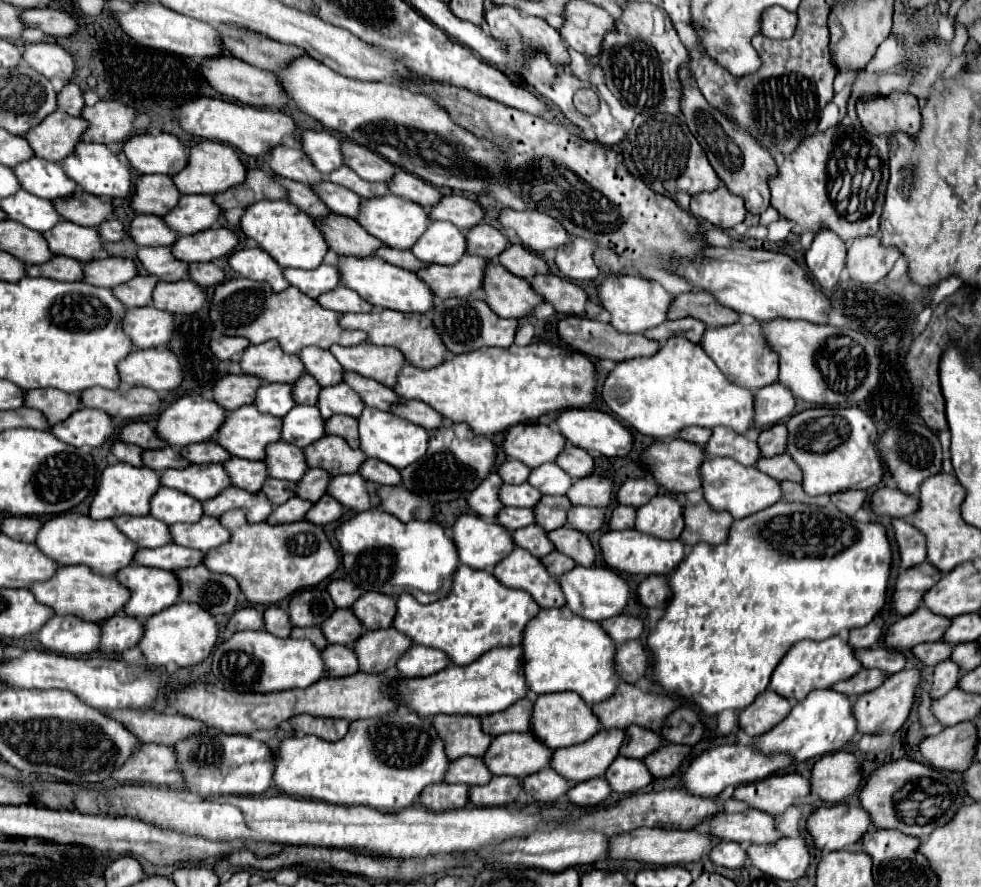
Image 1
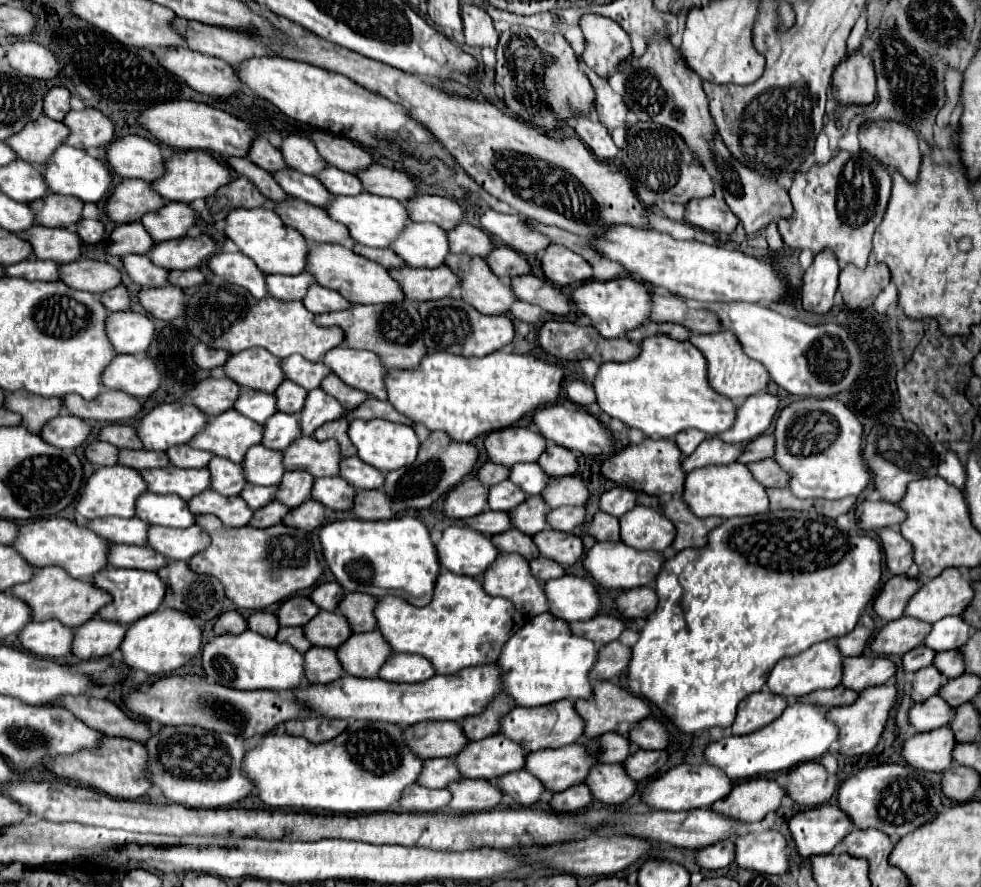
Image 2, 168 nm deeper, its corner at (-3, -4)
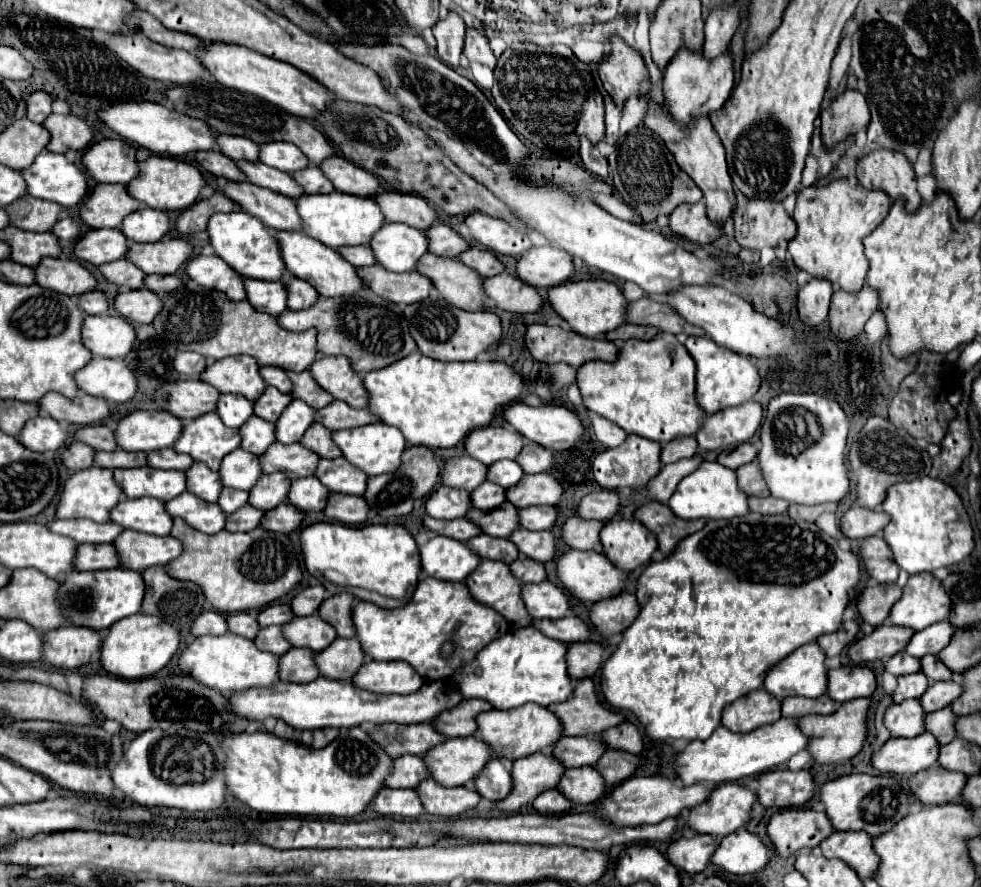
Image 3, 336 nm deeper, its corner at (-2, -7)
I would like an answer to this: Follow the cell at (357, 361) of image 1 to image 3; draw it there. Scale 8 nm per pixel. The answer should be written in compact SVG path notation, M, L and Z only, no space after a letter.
M323 356L311 364L309 372L323 386L331 392L337 400L351 404L353 408L365 408L369 402L369 392L363 384L363 376L353 370L353 364L347 356Z

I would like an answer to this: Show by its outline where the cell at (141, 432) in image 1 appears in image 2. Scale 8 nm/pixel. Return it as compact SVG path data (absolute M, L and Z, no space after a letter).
M112 423L106 425L98 431L98 439L106 441L116 447L126 447L126 449L142 449L142 443L134 431L134 427L124 425L124 423Z

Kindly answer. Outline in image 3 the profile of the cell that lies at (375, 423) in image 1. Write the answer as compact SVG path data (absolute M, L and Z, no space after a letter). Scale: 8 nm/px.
M383 422L367 424L367 426L359 426L359 428L351 428L351 430L337 430L337 432L333 432L333 440L341 448L343 456L353 466L361 468L367 476L395 472L399 468L399 464L401 464L403 450L407 448L407 442L405 442L403 434L399 432L399 428L387 426Z

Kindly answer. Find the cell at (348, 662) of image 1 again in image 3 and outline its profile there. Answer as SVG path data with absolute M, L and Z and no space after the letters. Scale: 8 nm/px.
M291 648L279 660L279 678L283 682L307 684L309 680L319 678L319 668L315 664L315 652L309 648Z

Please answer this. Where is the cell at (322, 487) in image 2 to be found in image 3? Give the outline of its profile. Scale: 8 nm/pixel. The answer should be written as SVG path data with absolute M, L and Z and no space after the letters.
M299 478L293 480L291 484L291 492L289 492L289 502L299 506L305 512L323 512L327 506L327 498L329 498L329 490L315 478Z

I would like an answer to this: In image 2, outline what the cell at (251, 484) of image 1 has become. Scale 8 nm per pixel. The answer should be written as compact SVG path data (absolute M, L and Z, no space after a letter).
M212 457L212 461L206 467L212 477L212 489L216 493L224 493L224 497L240 495L244 487L244 475L242 467L224 459L224 457Z

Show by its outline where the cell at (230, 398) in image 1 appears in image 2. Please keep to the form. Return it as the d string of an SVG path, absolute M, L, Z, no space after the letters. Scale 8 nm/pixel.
M204 379L196 383L186 397L192 405L196 405L208 417L224 413L232 409L234 401L240 395L240 387L232 379Z

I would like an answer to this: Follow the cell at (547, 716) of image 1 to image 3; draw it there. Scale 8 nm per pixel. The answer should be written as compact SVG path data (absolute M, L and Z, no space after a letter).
M525 704L511 710L491 710L483 712L477 720L483 742L487 742L501 758L517 760L531 756L541 750L551 750L559 738L563 738L563 724L549 708L539 708L537 704Z

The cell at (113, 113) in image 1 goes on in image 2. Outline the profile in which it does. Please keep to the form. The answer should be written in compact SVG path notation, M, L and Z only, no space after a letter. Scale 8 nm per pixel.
M86 107L82 111L68 111L64 117L64 125L70 129L64 145L72 145L78 149L106 147L114 139L114 123L92 107Z

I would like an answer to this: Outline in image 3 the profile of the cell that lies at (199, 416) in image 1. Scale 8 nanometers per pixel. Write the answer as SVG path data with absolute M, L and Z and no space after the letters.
M139 410L117 426L119 448L127 452L153 452L171 448L183 432L183 422L165 410Z

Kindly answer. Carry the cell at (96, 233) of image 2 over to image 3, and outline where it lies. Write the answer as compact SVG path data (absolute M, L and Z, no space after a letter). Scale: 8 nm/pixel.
M63 216L59 220L59 224L55 224L53 228L55 236L59 236L61 240L79 240L81 238L81 224L69 216Z

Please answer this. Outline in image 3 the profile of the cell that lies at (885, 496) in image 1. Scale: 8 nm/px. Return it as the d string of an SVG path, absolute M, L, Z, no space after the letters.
M853 504L845 516L841 518L841 530L847 538L867 538L873 534L881 534L889 524L889 516L883 510L869 510Z

